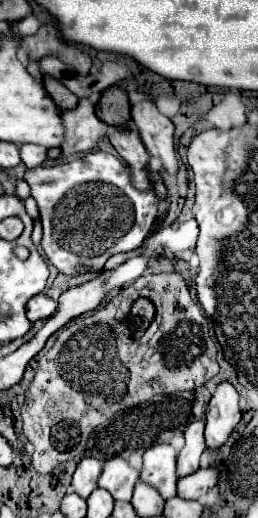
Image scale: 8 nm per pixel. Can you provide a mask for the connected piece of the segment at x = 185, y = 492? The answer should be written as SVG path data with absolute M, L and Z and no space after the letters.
M199 469L187 477L177 481L177 497L181 499L199 499L211 487L217 485L217 471L215 469Z

